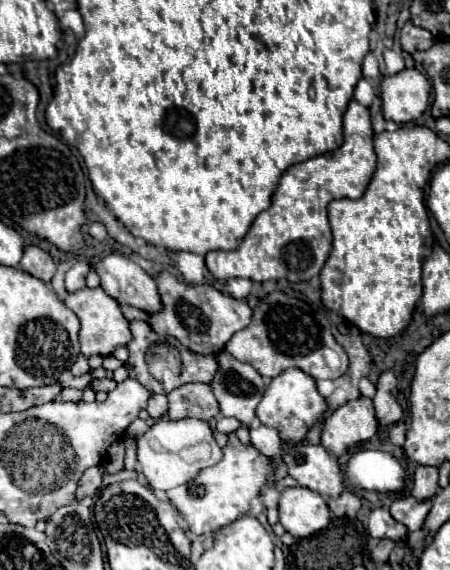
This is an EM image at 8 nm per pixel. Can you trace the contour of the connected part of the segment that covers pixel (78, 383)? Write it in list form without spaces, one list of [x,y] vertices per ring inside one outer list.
[[[84,374],[84,376],[78,376],[78,378],[70,378],[70,380],[68,380],[68,382],[66,383],[61,380],[58,380],[58,382],[62,388],[68,386],[80,390],[86,390],[86,388],[88,388],[88,382],[90,382],[90,380],[94,380],[94,378],[92,378],[90,374]]]

